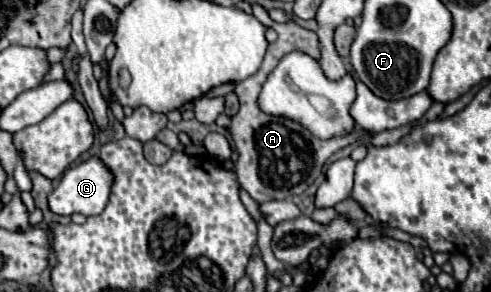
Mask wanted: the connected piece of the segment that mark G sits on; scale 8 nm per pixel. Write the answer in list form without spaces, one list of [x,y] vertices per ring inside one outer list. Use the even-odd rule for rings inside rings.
[[[90,156],[86,162],[74,166],[74,168],[68,168],[64,172],[60,184],[54,188],[54,192],[48,198],[50,210],[60,216],[70,216],[74,212],[84,214],[84,216],[96,216],[108,204],[112,182],[114,182],[112,170],[108,170],[108,166],[104,166],[104,162],[100,162],[98,156]]]

